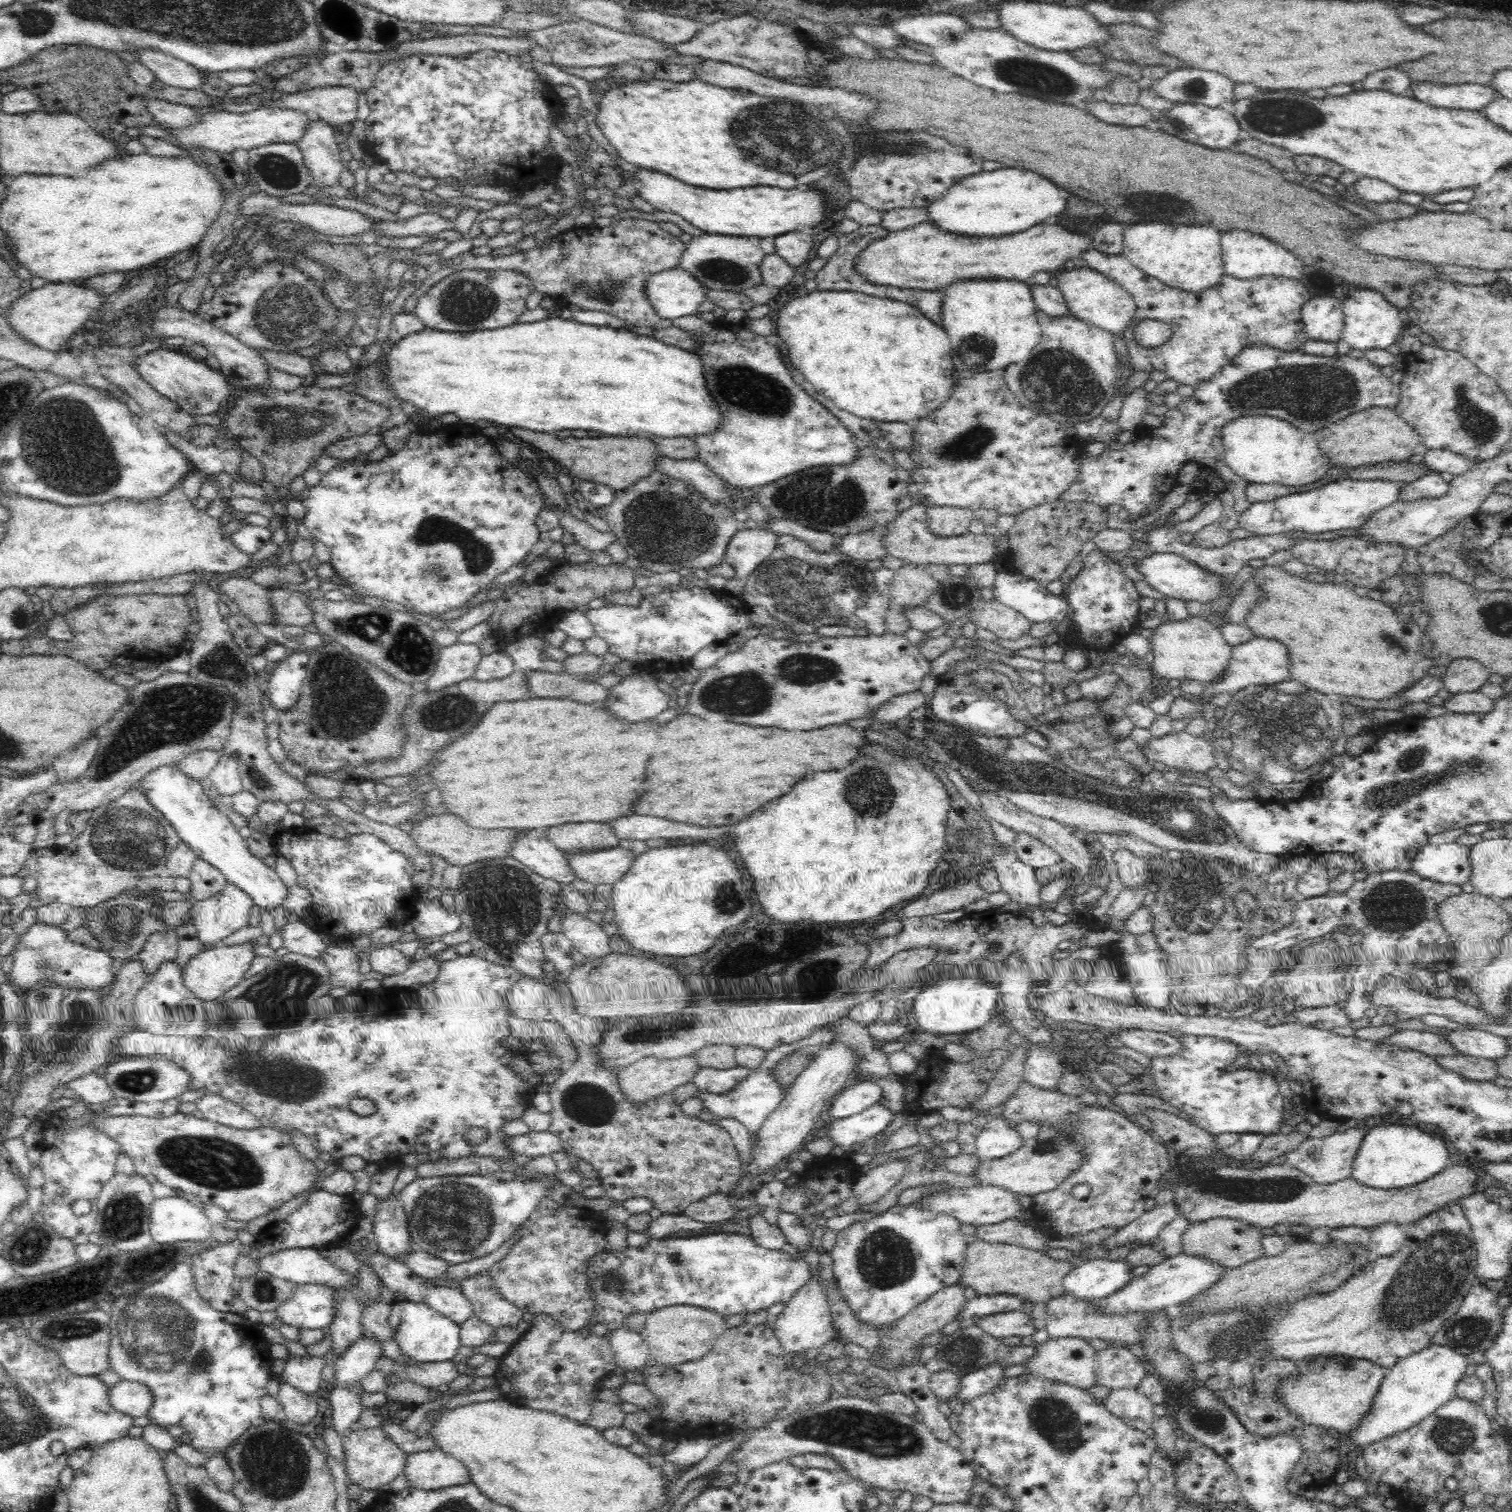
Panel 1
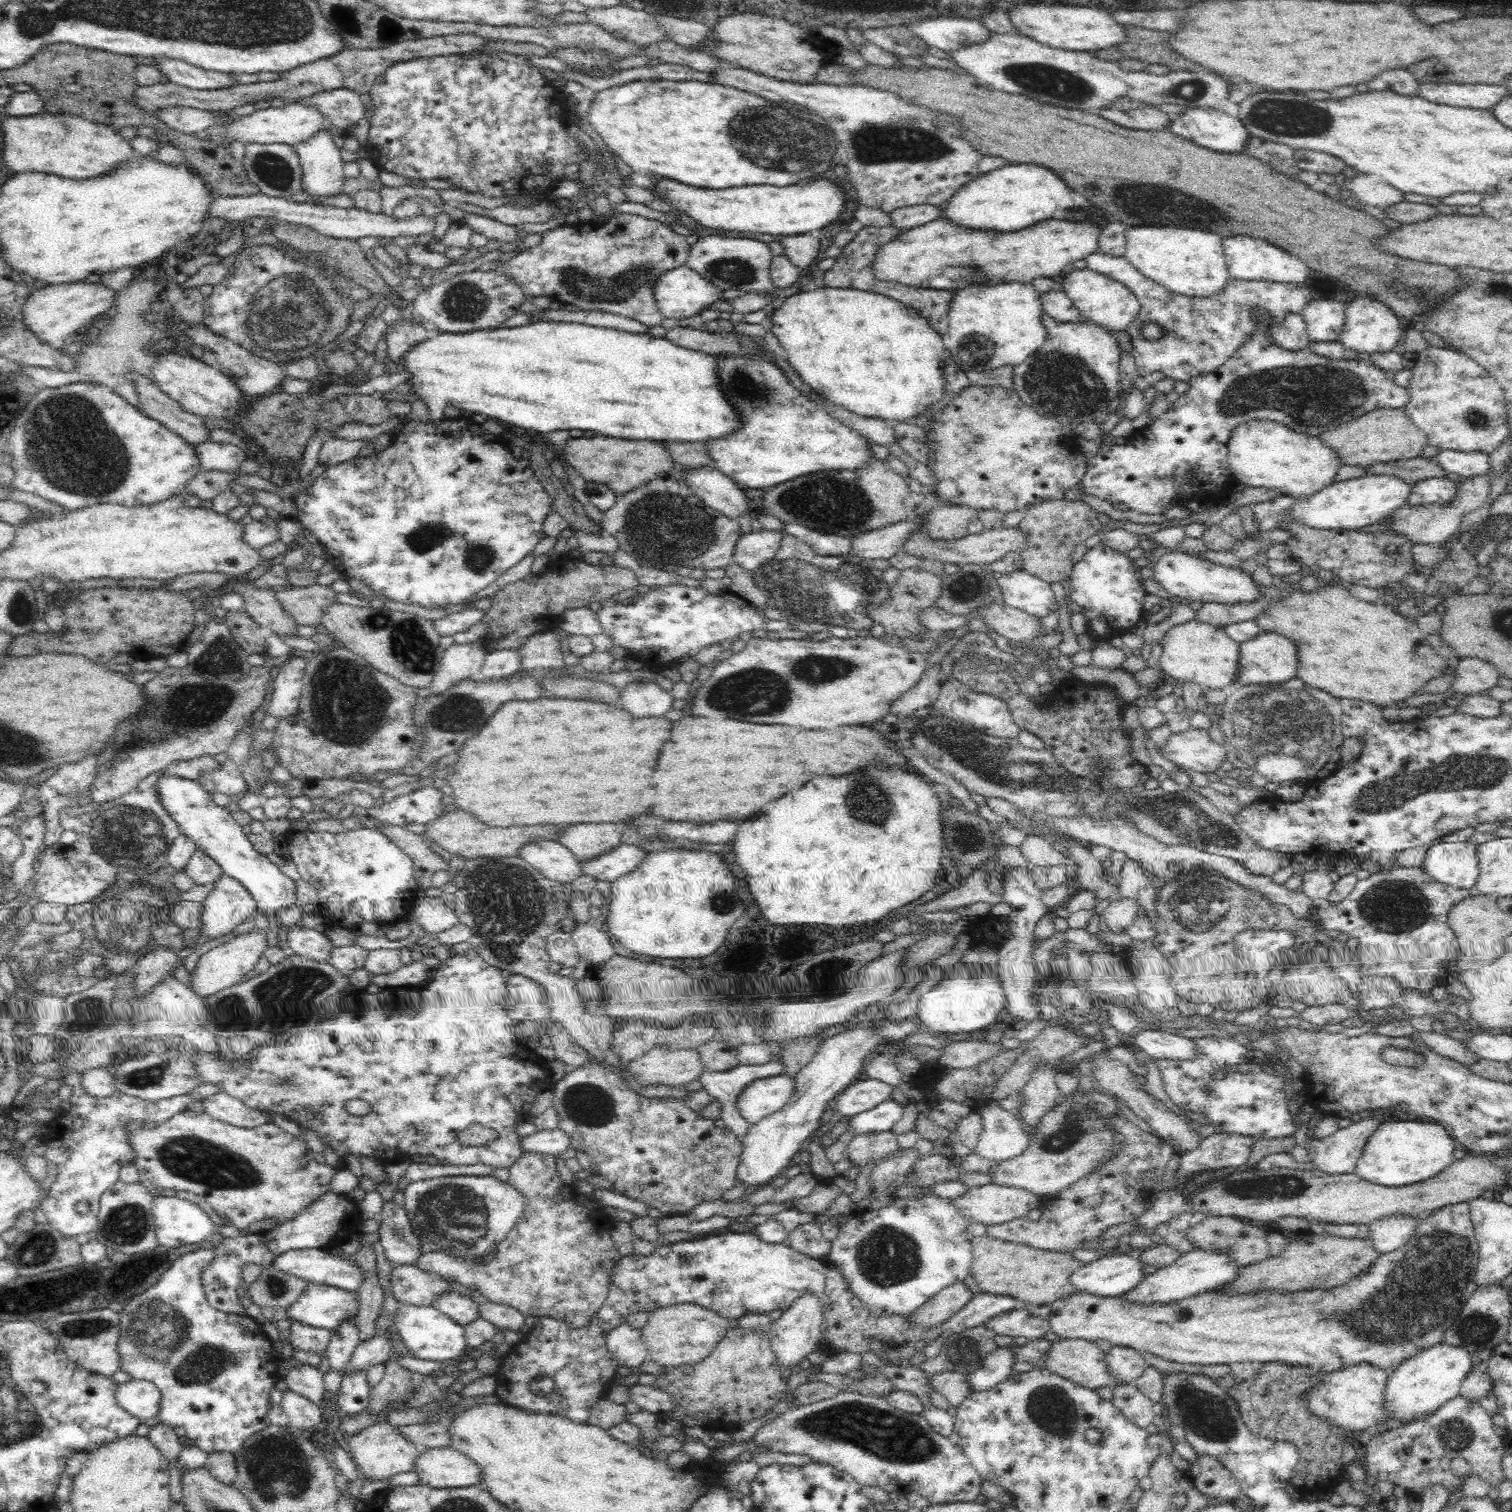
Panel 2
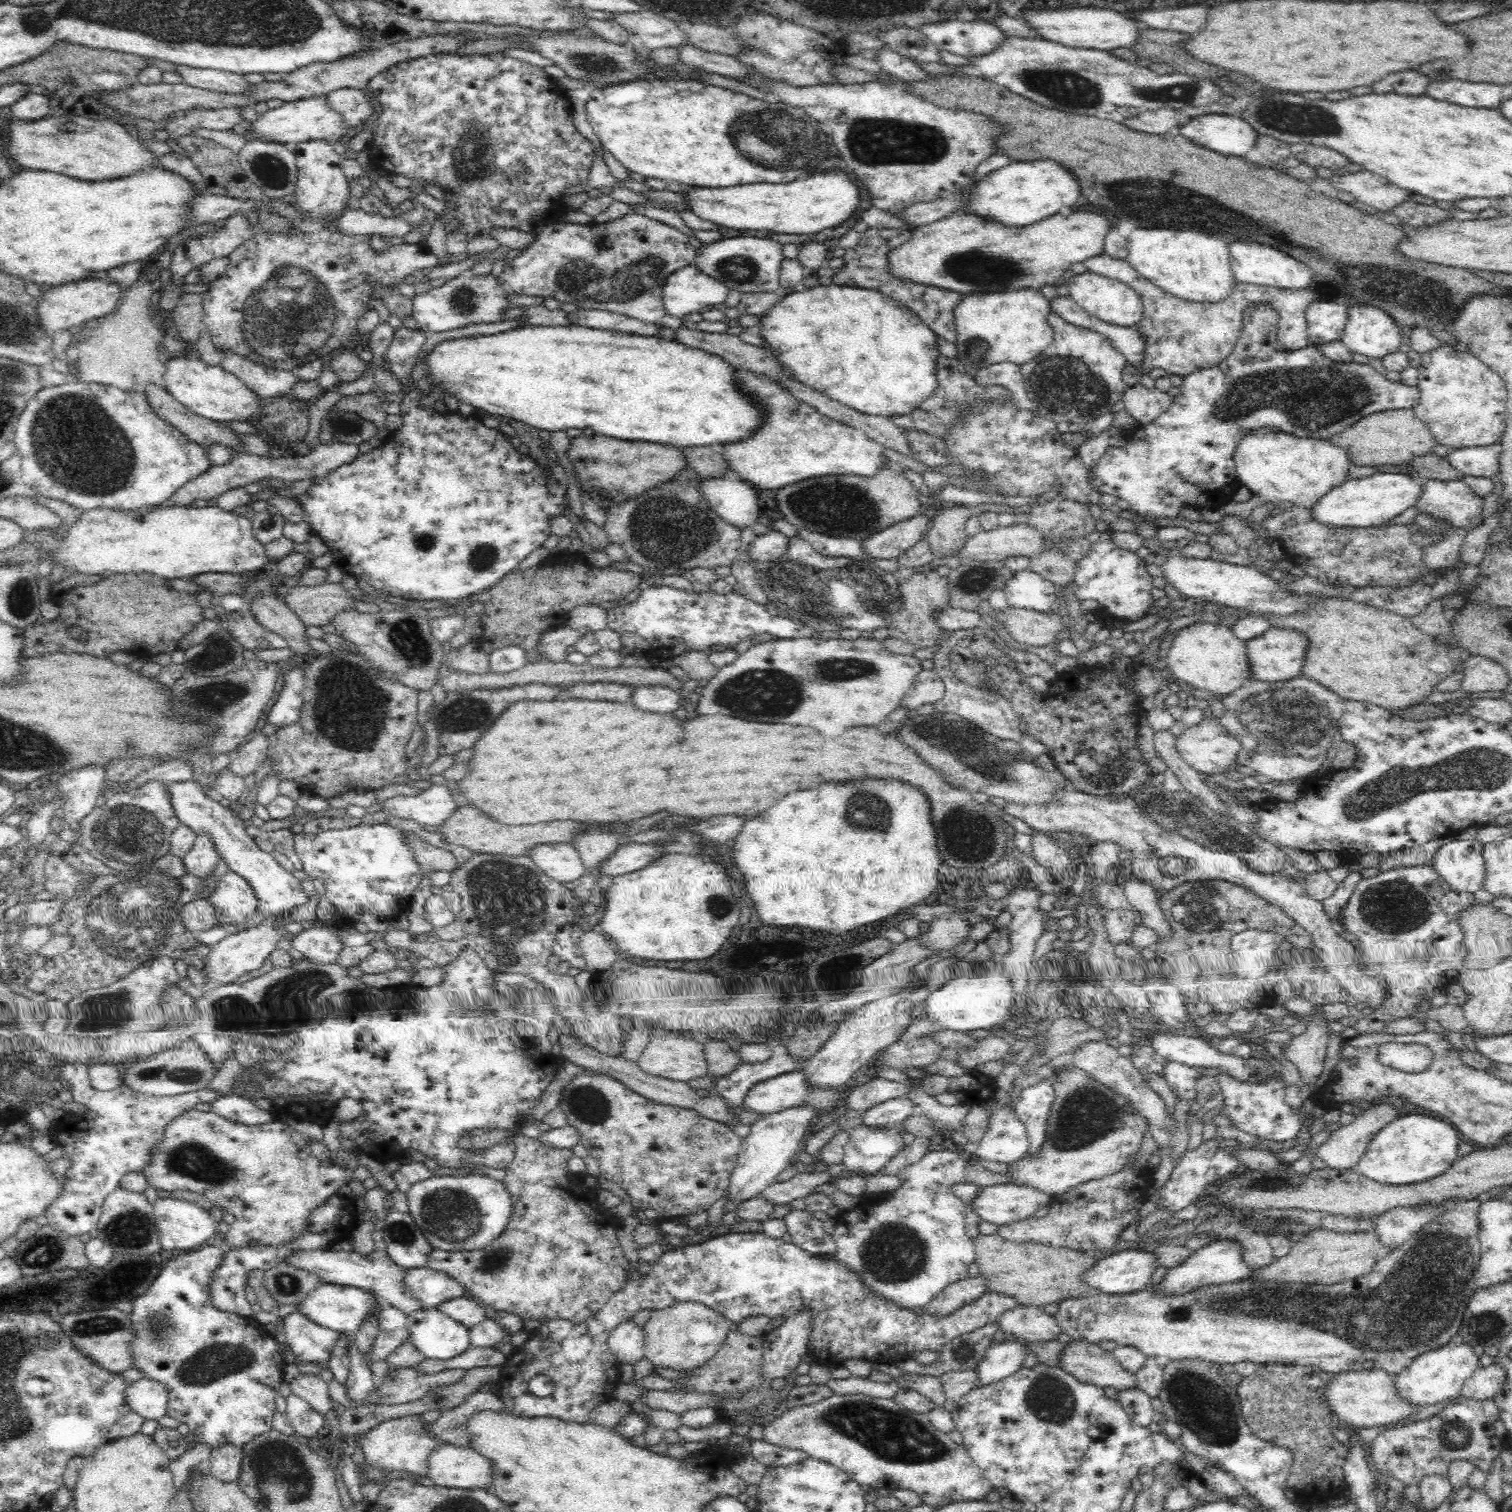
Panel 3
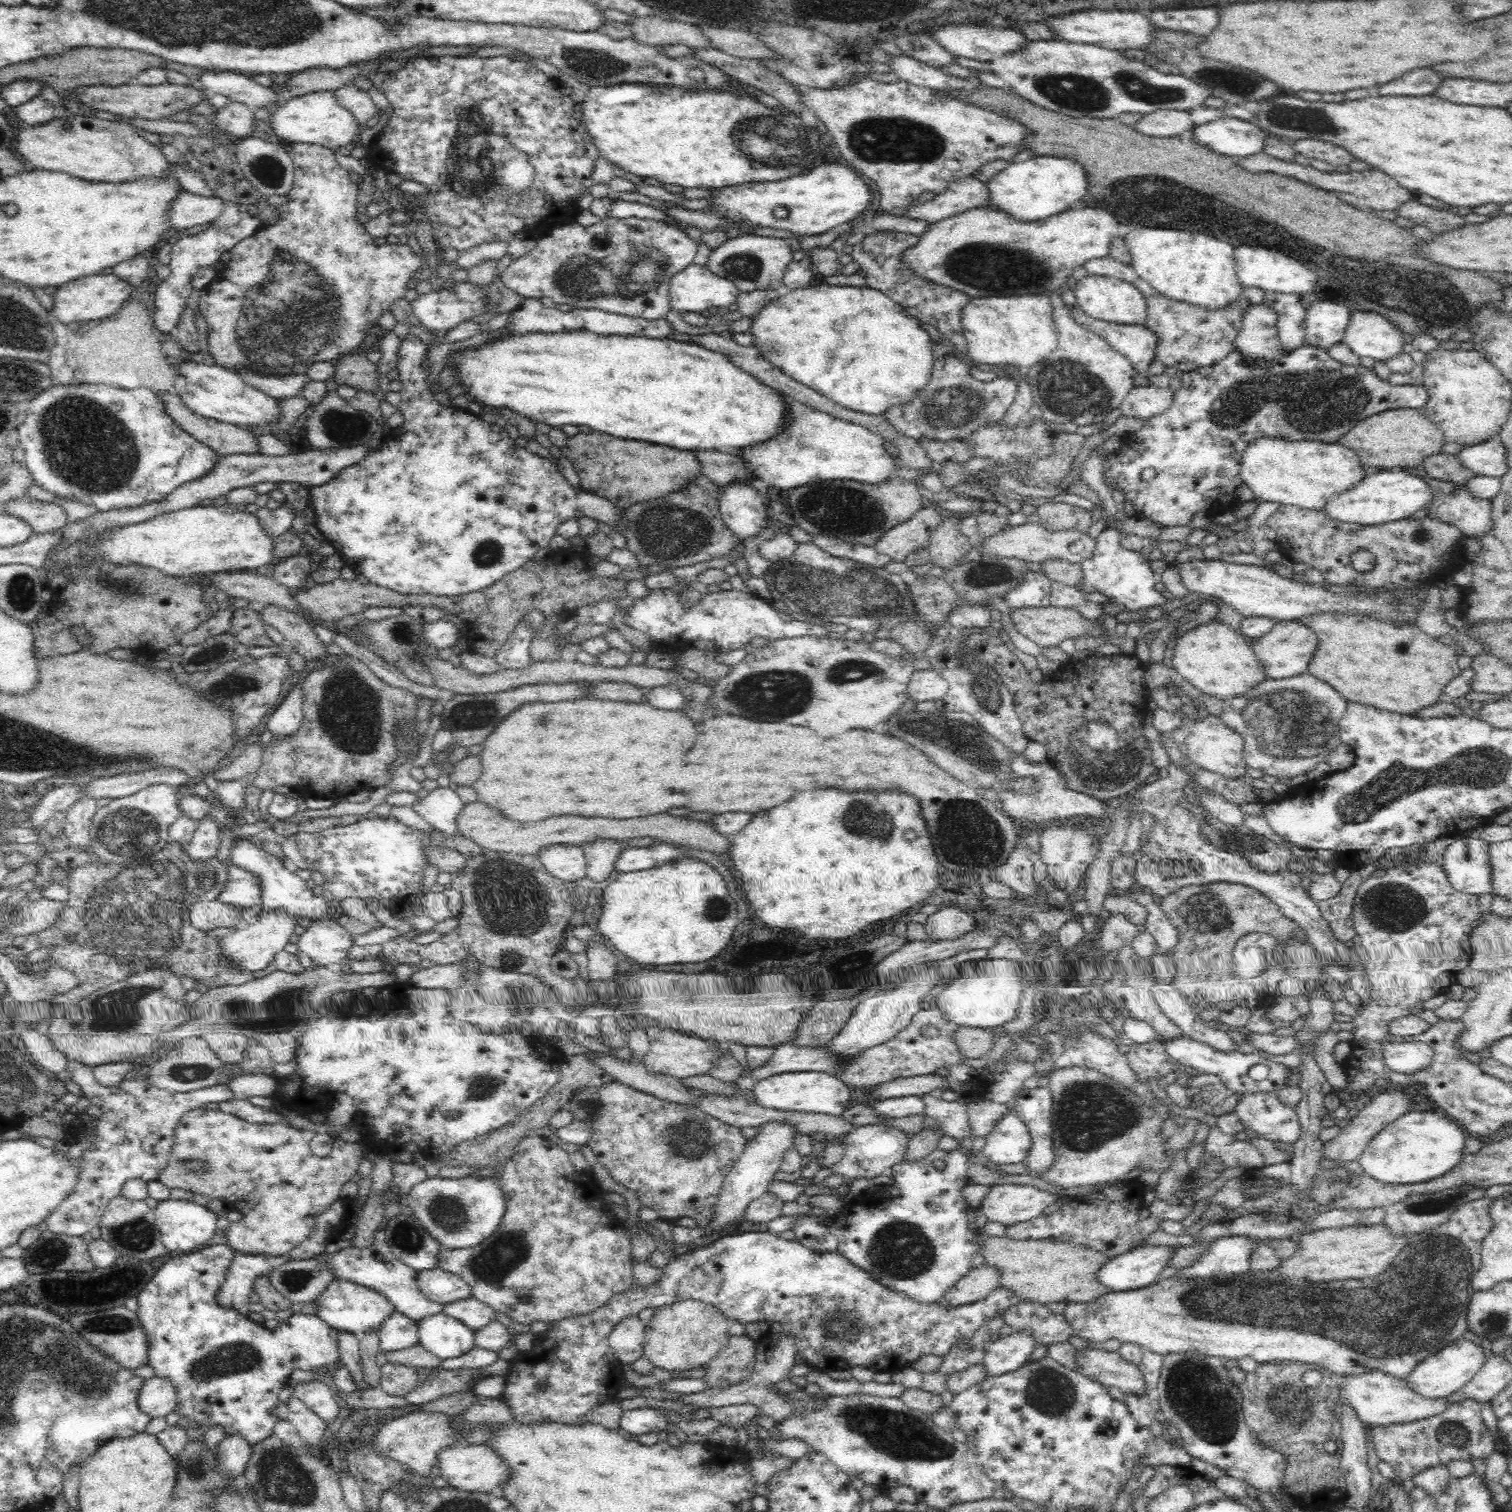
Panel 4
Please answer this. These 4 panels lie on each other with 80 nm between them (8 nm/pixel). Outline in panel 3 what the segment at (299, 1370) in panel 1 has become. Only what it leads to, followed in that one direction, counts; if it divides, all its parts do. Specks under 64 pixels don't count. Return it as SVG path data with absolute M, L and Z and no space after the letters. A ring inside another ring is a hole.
M300 1373L289 1382L291 1392L305 1400L320 1414L326 1414L332 1405L328 1394L328 1385L320 1374Z

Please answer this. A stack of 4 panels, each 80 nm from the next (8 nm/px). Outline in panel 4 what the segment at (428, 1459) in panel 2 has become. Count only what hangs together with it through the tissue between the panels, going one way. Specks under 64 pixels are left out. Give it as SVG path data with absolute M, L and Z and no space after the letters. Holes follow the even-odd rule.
M455 1444L450 1446L436 1454L434 1467L439 1469L438 1477L441 1477L448 1486L466 1492L498 1493L508 1478L508 1465L491 1448L482 1445Z

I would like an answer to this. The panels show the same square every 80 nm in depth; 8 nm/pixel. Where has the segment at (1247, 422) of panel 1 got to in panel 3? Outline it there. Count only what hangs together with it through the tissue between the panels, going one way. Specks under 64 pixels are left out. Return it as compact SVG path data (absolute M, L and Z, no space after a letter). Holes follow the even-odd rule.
M1256 428L1250 430L1248 434L1244 434L1238 442L1236 442L1236 450L1232 454L1234 461L1235 474L1240 484L1244 484L1251 490L1251 497L1244 502L1230 500L1224 506L1221 506L1227 515L1236 515L1243 518L1251 515L1252 510L1262 506L1268 502L1281 501L1285 506L1297 505L1302 508L1310 508L1318 502L1318 498L1322 498L1322 494L1326 494L1330 488L1342 484L1349 480L1348 467L1351 465L1348 455L1344 449L1332 445L1325 440L1316 440L1315 438L1298 438L1293 434L1274 430L1273 428Z

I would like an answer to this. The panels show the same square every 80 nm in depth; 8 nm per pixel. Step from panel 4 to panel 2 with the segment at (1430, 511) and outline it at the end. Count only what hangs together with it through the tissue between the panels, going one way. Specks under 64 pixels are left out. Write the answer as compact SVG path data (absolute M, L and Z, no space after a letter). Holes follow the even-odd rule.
M1444 477L1426 478L1424 481L1411 485L1406 496L1406 504L1418 506L1424 504L1450 504L1456 496L1456 483L1450 482Z

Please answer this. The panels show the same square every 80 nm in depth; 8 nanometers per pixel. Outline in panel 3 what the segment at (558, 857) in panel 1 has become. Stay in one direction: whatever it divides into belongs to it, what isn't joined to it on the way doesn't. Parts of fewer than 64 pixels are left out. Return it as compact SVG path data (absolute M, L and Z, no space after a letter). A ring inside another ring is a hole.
M548 842L528 850L528 857L536 866L558 882L574 882L586 871L578 851L570 843Z

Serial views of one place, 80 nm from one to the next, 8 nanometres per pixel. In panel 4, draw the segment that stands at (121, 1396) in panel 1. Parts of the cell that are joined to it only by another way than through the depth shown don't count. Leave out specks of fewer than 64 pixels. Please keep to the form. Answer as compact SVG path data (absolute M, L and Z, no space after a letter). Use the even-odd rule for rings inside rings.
M152 1377L143 1379L136 1392L138 1409L150 1418L165 1417L176 1404L176 1389L168 1379Z

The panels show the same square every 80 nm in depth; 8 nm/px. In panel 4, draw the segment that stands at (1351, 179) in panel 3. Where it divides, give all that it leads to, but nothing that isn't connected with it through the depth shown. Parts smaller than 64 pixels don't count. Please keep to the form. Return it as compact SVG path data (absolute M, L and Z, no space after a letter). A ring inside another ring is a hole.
M1260 151L1258 154L1250 156L1250 158L1242 158L1238 162L1240 162L1240 166L1244 166L1246 170L1252 170L1252 172L1276 172L1276 174L1284 174L1284 176L1294 176L1300 182L1308 182L1313 187L1319 187L1324 191L1348 192L1348 194L1354 195L1359 199L1360 207L1365 209L1396 211L1402 204L1412 201L1411 191L1398 186L1396 180L1388 177L1386 174L1382 174L1380 170L1374 170L1374 168L1345 173L1324 173L1312 167L1298 165L1295 162L1290 163L1278 160L1272 156L1268 156L1264 151Z

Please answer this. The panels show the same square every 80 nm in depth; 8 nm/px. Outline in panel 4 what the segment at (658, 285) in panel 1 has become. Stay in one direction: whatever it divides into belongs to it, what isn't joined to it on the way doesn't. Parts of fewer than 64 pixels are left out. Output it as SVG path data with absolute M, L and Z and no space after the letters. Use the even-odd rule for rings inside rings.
M690 264L674 274L668 284L670 310L704 312L728 306L738 298L739 290L727 278L716 276L705 266Z

